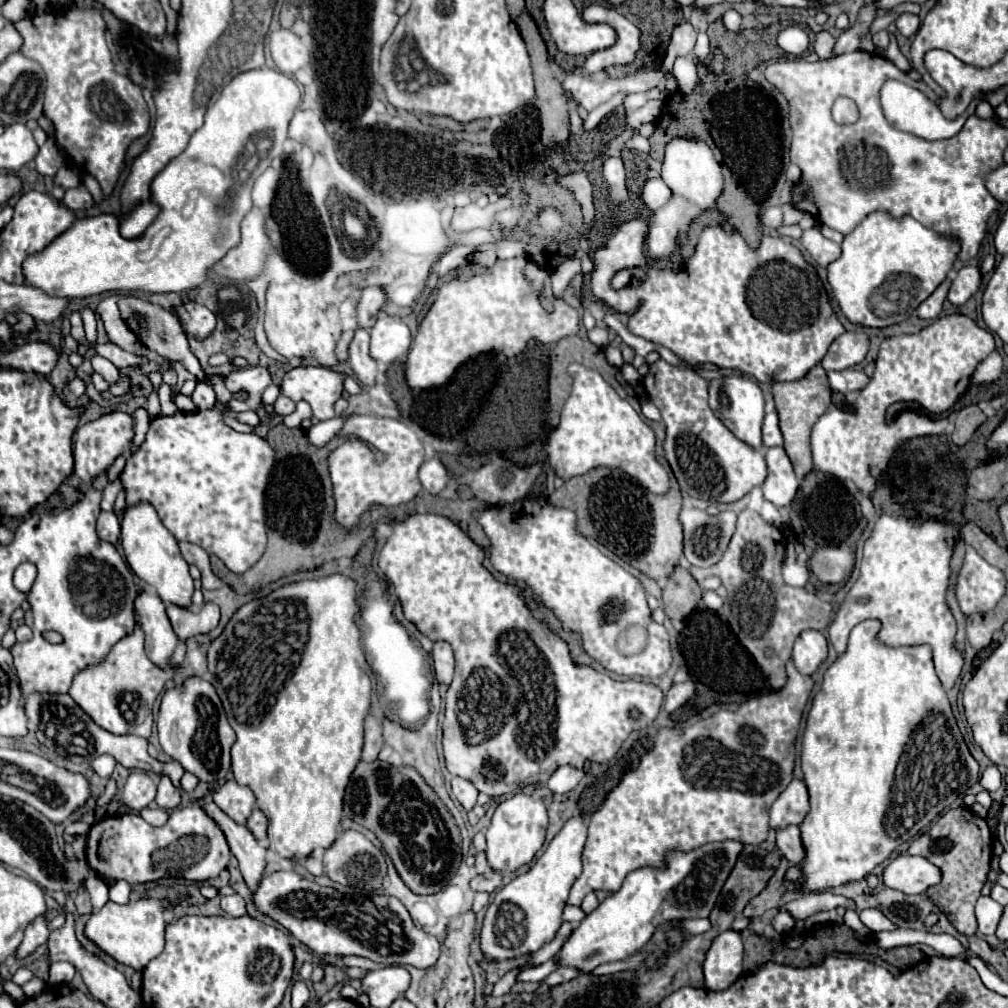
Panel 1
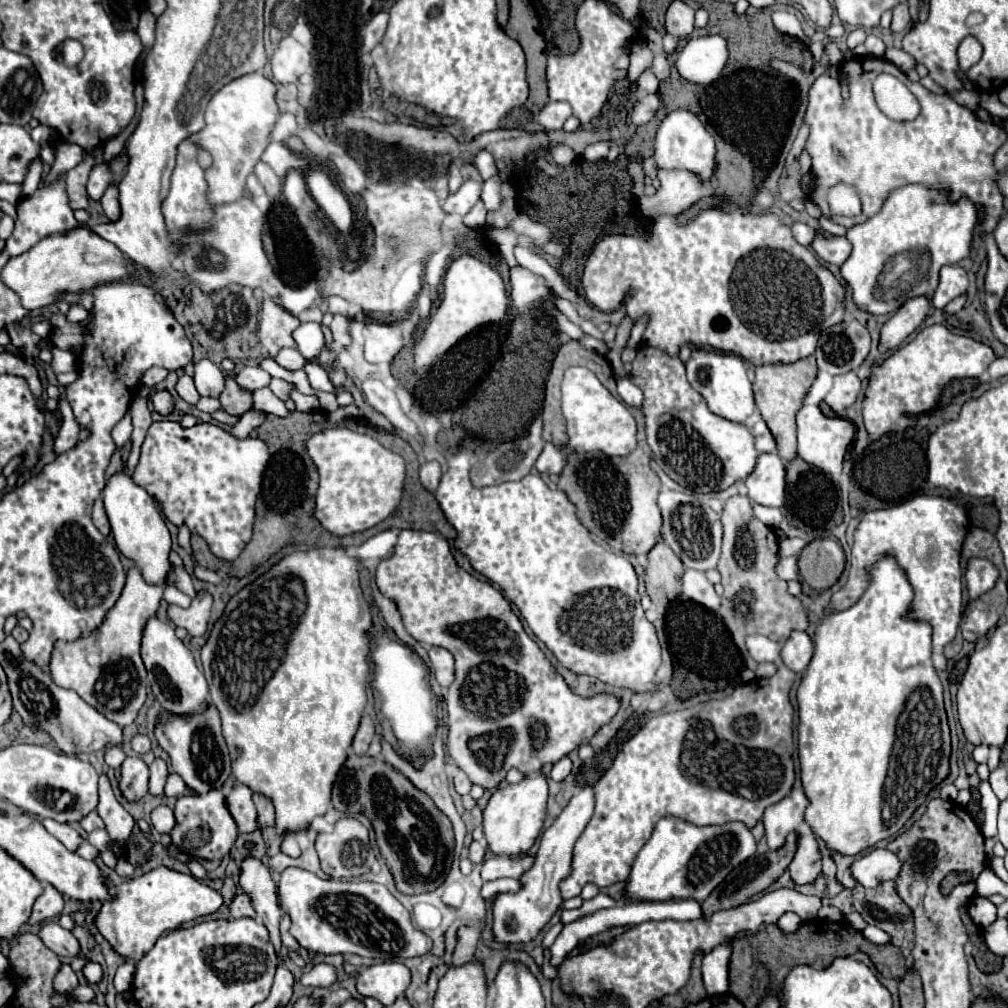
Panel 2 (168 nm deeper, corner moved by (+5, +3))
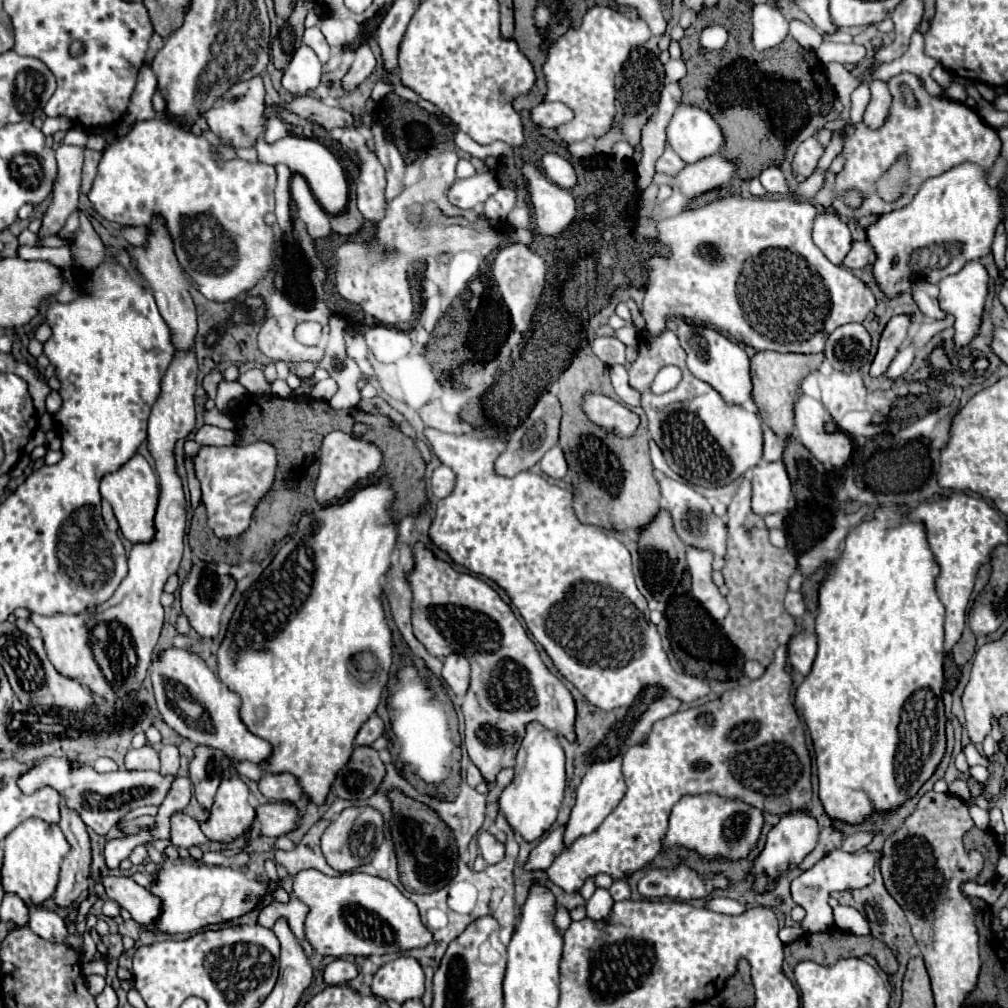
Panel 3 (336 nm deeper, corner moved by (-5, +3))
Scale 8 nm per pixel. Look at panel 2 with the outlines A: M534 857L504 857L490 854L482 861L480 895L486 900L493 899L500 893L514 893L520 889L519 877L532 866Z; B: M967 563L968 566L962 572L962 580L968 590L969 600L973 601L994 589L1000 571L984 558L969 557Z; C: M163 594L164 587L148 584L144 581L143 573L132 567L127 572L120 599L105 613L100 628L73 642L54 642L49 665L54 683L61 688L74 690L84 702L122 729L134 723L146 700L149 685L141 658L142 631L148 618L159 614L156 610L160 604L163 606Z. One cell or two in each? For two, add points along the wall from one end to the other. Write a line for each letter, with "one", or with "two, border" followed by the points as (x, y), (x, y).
A: two, border (518, 879), (514, 877), (500, 877), (483, 883)
B: one
C: one

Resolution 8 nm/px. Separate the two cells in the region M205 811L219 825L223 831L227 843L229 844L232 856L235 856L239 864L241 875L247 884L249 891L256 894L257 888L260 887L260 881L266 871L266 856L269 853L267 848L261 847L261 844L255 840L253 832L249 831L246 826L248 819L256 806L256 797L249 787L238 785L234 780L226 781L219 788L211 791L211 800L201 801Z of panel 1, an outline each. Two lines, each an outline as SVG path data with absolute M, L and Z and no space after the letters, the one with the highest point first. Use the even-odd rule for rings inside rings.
M234 780L226 781L219 788L211 791L211 801L230 819L239 825L248 823L256 806L256 797L249 787L238 785Z
M211 800L201 801L201 804L209 817L223 831L232 856L237 859L245 884L252 894L256 894L266 871L267 861L265 859L269 850L261 847L261 844L255 840L253 832L249 831L247 826L234 822L215 805L215 802Z

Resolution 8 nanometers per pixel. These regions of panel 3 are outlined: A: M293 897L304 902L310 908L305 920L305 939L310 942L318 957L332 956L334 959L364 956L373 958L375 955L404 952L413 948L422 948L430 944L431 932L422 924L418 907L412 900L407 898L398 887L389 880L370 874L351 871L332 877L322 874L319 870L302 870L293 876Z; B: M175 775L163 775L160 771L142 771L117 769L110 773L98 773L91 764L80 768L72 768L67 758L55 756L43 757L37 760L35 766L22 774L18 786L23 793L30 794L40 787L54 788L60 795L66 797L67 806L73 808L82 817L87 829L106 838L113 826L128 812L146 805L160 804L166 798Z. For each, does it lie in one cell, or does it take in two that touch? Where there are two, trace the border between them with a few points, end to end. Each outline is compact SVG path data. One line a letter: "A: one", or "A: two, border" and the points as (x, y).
A: one
B: one

